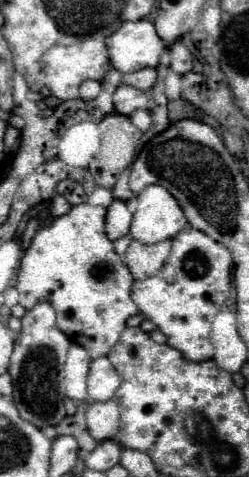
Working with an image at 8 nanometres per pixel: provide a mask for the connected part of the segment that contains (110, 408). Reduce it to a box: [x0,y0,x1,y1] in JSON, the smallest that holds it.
[86,400,120,442]

